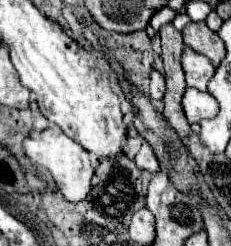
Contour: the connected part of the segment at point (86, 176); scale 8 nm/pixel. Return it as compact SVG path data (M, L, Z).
M48 126L46 130L30 136L24 140L24 152L34 162L34 166L44 168L54 180L58 190L64 194L66 200L70 202L82 202L90 190L92 190L92 176L94 176L94 164L90 160L90 154L80 148L72 138L68 138L58 126Z

